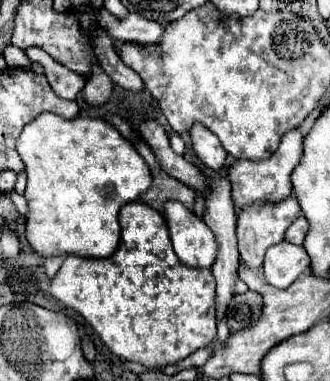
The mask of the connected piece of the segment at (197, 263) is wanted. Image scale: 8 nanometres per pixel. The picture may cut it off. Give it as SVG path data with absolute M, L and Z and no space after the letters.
M167 201L163 219L177 257L191 267L211 267L217 257L217 243L211 229L183 203Z

